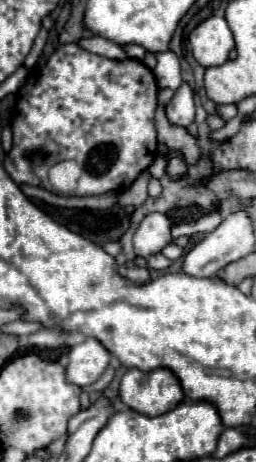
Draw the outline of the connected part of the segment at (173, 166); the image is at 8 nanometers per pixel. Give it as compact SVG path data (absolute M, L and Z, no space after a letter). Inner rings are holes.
M161 153L161 157L167 157L167 175L177 181L183 175L187 175L187 165L183 163L181 157L171 157L169 153Z

